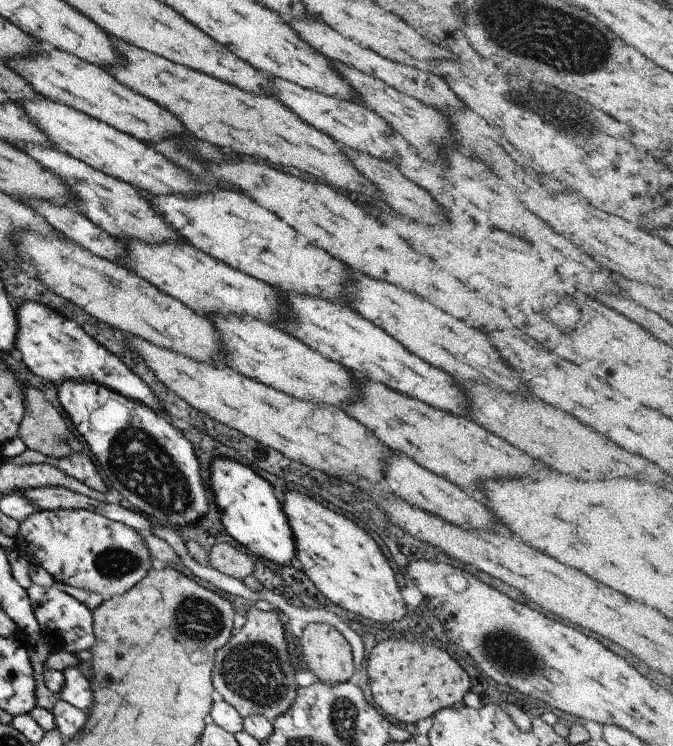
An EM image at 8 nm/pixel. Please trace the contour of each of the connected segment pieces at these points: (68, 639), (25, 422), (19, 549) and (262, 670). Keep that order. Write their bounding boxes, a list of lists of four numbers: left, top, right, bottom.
[[26,584,95,656],[17,384,81,458],[14,510,152,601],[212,604,296,721]]

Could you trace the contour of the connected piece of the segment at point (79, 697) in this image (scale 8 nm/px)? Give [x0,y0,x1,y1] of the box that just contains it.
[57,665,93,710]

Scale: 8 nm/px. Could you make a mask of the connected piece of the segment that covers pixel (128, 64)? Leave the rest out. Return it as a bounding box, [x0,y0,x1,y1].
[105,39,375,196]

